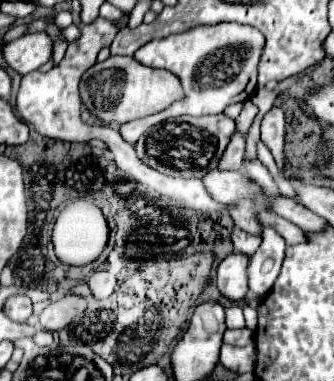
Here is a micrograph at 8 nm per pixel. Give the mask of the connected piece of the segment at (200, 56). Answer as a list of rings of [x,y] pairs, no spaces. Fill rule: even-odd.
[[[234,22],[202,24],[180,34],[170,34],[160,40],[150,40],[140,48],[138,52],[140,56],[136,54],[134,58],[150,68],[164,68],[176,74],[184,88],[184,100],[174,102],[170,108],[162,110],[160,114],[128,122],[120,128],[120,132],[124,134],[126,140],[136,140],[162,120],[176,118],[182,114],[188,116],[220,114],[226,106],[248,100],[256,90],[256,74],[258,74],[258,62],[264,50],[264,42],[266,40],[260,30]]]

